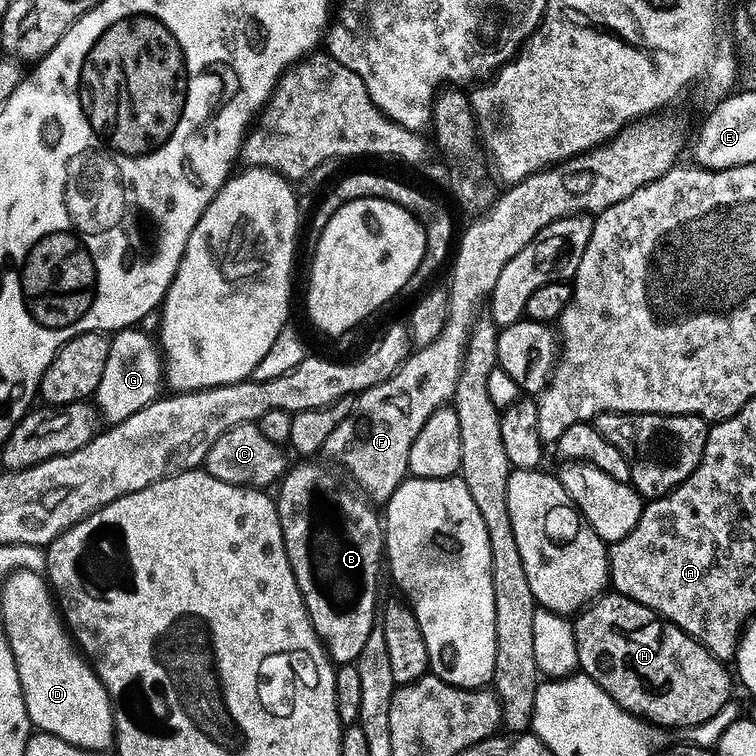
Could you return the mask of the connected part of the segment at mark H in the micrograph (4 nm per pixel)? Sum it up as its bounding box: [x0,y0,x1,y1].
[574,590,734,730]

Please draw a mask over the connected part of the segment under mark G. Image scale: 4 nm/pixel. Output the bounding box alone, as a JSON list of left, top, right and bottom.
[94,330,166,426]

